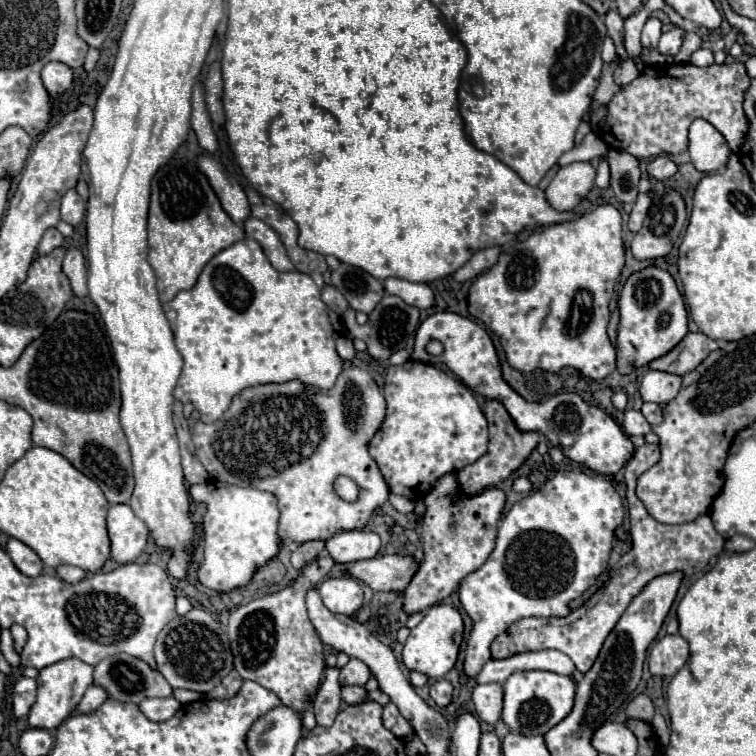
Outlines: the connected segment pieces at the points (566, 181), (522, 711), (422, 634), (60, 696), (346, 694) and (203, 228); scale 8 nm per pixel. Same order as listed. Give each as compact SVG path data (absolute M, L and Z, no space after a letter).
M574 162L562 166L544 190L548 204L558 212L572 210L582 198L586 198L594 186L594 178L596 170L590 162Z
M514 672L504 682L504 710L502 722L512 730L526 736L544 736L552 726L564 720L574 706L574 688L576 684L568 676L554 672Z
M436 604L436 606L428 608L422 622L410 632L410 636L404 644L402 664L408 670L426 674L428 678L442 678L456 664L458 650L462 644L462 632L464 632L464 622L456 608L446 606L446 604Z
M66 658L66 660L52 664L52 666L42 668L36 682L38 682L38 698L30 710L28 724L34 728L54 730L74 712L74 708L80 704L84 692L88 690L88 686L92 686L94 668L78 658Z
M344 686L342 688L342 698L348 704L360 704L360 702L364 702L368 698L368 692L362 686Z
M174 158L156 172L152 180L150 214L148 214L148 262L156 272L158 294L162 302L170 302L180 290L190 290L196 284L206 262L242 238L244 238L244 228L234 224L230 216L222 210L206 176L192 162Z

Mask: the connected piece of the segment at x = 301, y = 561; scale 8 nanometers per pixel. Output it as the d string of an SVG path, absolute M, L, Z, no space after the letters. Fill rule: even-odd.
M322 540L304 542L304 544L300 544L300 546L292 552L290 562L292 562L292 566L294 566L294 568L298 568L298 570L300 570L304 564L312 562L312 560L314 560L314 558L318 558L322 552L324 552L324 542L322 542Z

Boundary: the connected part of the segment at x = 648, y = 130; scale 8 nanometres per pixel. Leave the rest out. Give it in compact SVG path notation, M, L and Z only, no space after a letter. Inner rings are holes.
M742 62L712 64L706 68L692 64L646 66L634 82L622 86L610 100L606 126L600 130L600 136L608 146L624 148L638 160L646 160L688 150L688 126L692 120L704 118L710 120L710 124L726 138L730 150L736 152L748 130L742 110L742 94L748 84L750 78Z

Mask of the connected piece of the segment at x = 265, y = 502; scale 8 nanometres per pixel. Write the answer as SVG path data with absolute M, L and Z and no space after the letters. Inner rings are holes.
M214 484L190 486L190 498L206 504L204 562L198 570L198 582L216 592L246 586L254 572L278 554L278 498L256 488L218 488Z

